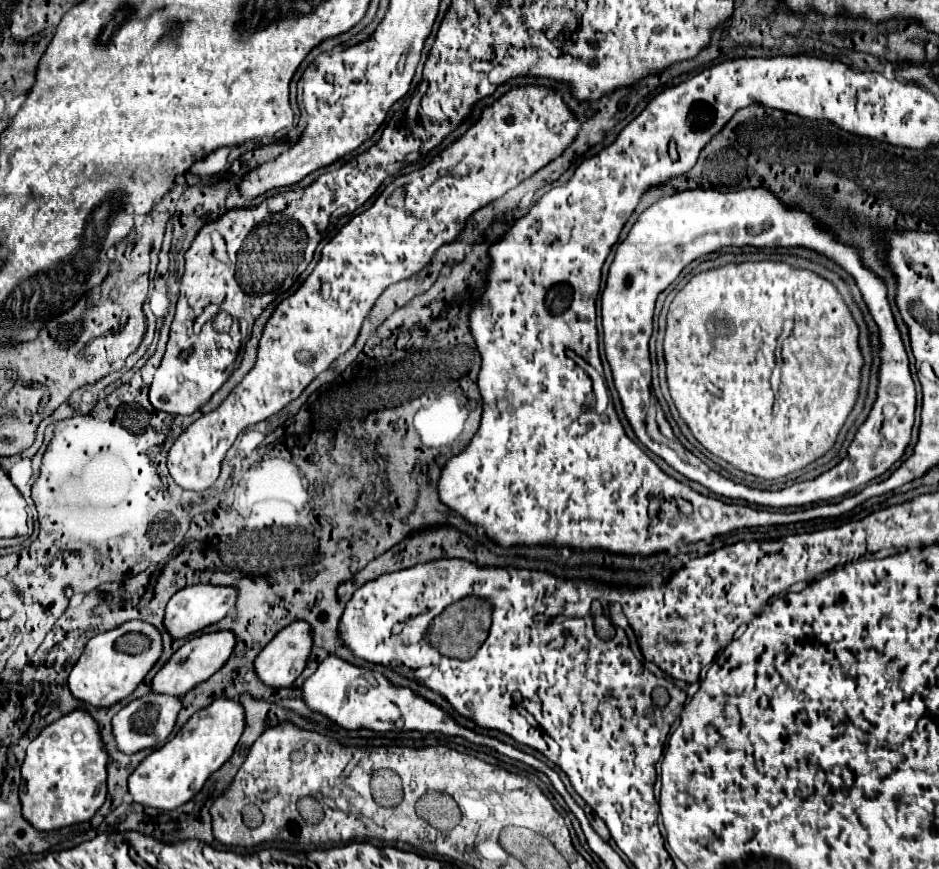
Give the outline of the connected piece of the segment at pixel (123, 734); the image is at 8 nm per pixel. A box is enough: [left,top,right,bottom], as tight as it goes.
[112,693,180,757]

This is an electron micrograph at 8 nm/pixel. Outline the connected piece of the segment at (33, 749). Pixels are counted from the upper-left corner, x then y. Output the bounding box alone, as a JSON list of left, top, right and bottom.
[22,709,106,831]

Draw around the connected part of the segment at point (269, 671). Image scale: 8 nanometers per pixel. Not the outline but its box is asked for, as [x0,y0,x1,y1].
[254,621,312,689]

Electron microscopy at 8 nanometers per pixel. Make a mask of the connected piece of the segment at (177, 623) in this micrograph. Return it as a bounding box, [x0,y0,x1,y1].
[164,585,236,639]

